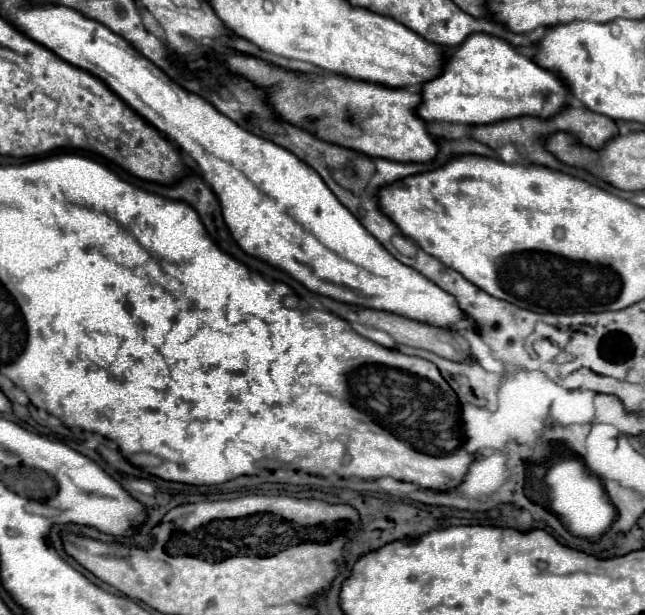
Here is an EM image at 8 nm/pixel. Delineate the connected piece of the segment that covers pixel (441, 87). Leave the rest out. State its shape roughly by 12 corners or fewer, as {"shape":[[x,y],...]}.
{"shape":[[474,33],[422,87],[426,121],[554,117],[570,91]]}

